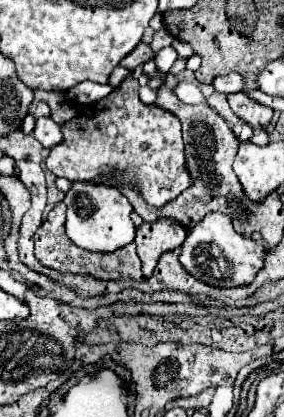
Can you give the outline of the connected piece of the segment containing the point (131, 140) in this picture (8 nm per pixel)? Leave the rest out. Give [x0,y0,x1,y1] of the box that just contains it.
[45,74,193,206]

